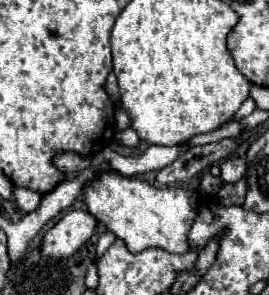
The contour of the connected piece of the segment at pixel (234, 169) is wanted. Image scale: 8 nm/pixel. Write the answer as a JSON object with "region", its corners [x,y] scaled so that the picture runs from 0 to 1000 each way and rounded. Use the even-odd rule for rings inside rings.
{"region":[[[862,536],[862,542],[840,542],[825,563],[825,610],[833,617],[885,617],[892,603],[907,603],[914,590],[914,549],[900,536]]]}

